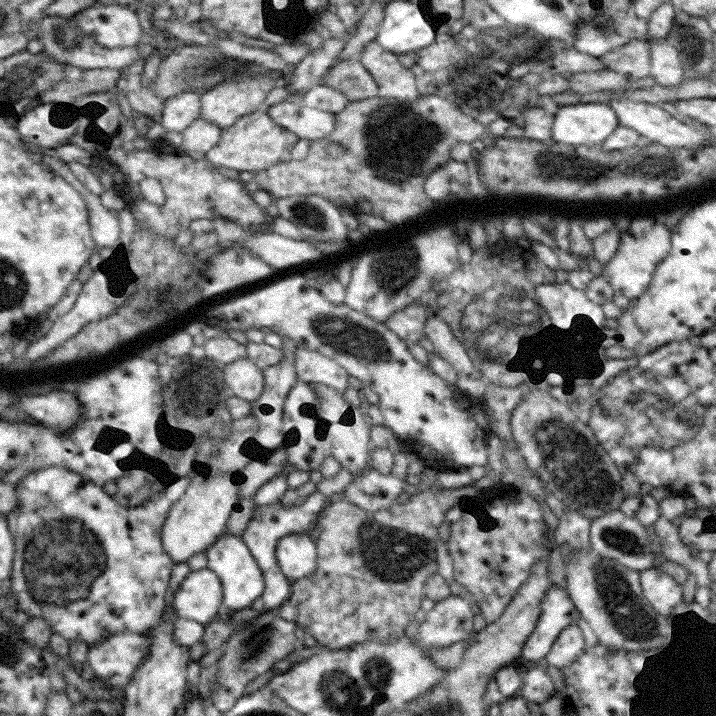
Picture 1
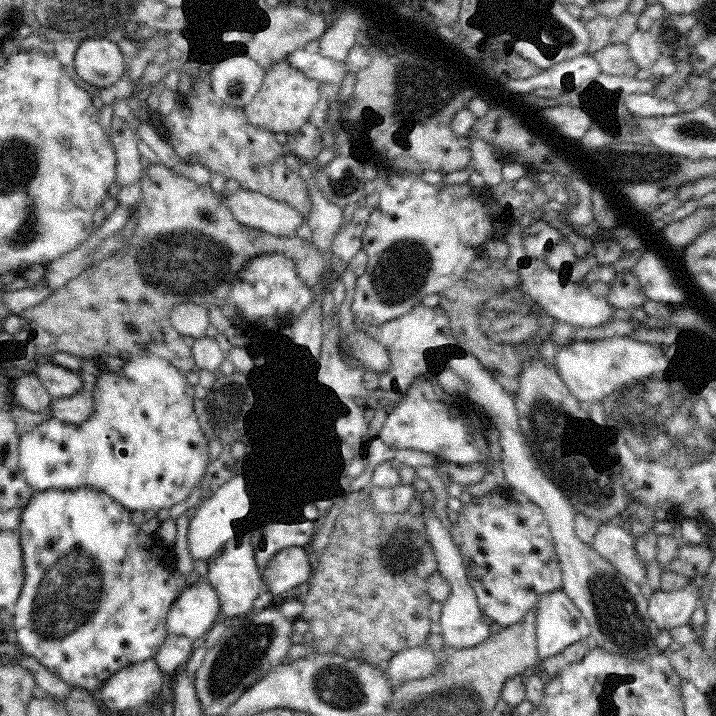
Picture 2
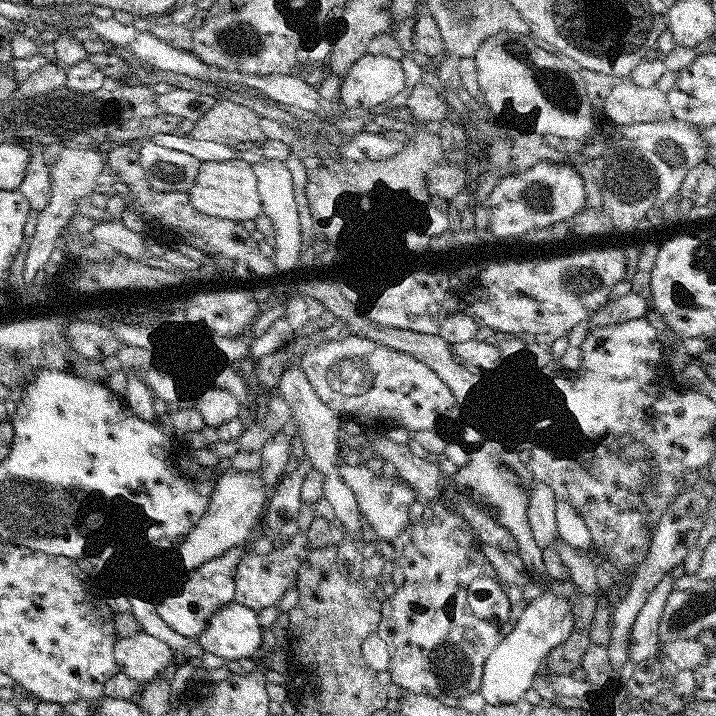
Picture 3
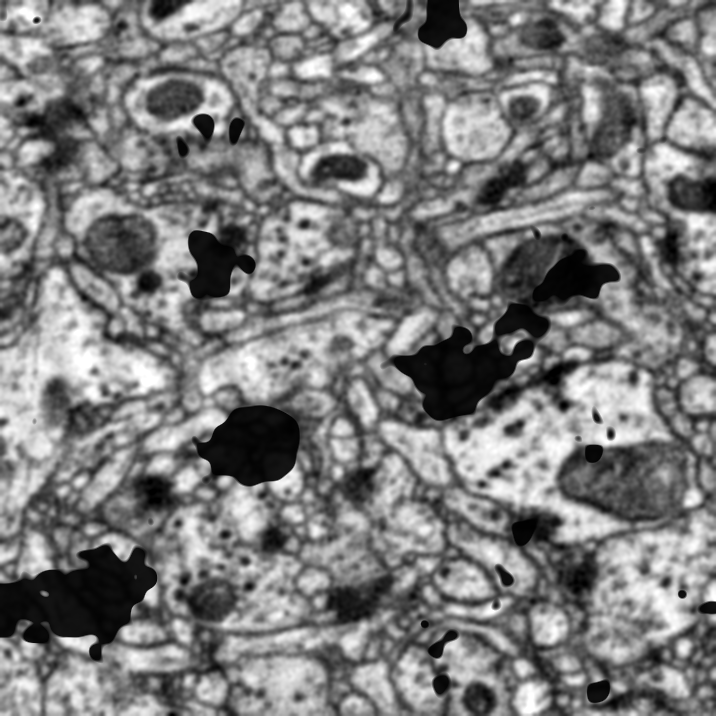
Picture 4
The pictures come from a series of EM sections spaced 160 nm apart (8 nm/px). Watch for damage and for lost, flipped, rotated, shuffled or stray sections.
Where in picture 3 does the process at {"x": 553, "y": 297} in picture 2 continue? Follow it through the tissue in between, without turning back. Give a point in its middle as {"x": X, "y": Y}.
{"x": 478, "y": 353}

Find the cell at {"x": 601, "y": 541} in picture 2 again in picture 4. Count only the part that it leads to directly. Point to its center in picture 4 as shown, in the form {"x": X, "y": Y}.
{"x": 167, "y": 438}

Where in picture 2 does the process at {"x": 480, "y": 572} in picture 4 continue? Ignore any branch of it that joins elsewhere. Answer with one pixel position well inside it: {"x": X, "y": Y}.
{"x": 290, "y": 569}

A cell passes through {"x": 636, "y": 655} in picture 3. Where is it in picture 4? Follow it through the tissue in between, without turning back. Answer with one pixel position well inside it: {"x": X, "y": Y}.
{"x": 65, "y": 361}

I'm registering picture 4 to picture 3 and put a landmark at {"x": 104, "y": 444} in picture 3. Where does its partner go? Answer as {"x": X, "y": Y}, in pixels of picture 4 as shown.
{"x": 569, "y": 415}

